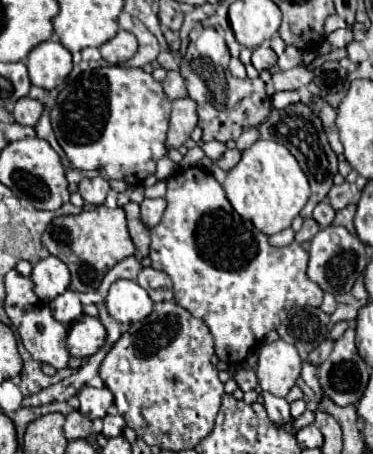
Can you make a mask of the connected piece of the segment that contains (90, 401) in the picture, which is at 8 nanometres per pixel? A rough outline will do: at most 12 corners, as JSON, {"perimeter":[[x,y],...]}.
{"perimeter":[[106,387],[78,393],[80,413],[90,421],[108,413],[114,397]]}

